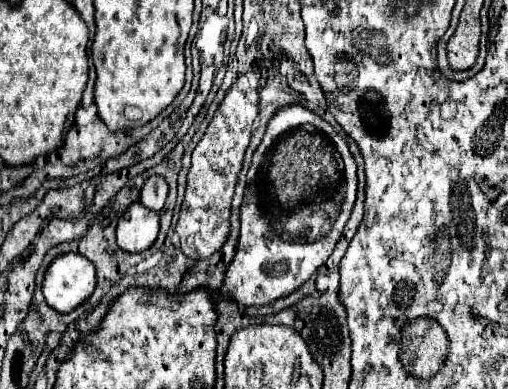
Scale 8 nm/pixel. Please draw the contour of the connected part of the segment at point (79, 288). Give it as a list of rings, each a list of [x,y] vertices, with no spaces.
[[[65,254],[65,256],[55,258],[51,262],[51,266],[47,268],[45,282],[43,282],[43,294],[51,308],[55,308],[61,314],[69,314],[79,304],[83,304],[91,298],[95,286],[97,286],[97,276],[95,276],[93,262],[85,260],[81,254]]]

